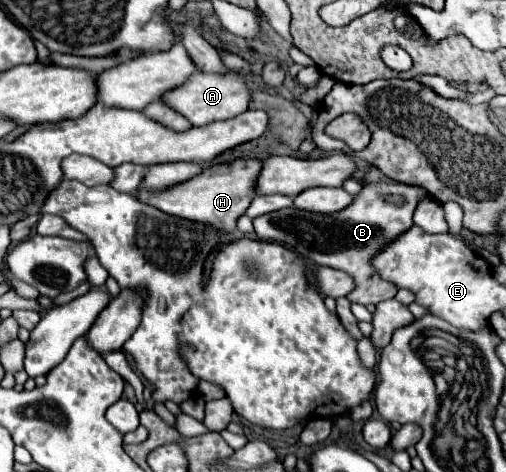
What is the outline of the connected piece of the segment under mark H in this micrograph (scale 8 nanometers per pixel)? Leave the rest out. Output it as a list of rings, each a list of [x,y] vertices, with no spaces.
[[[236,159],[232,163],[210,165],[202,171],[202,175],[198,175],[198,179],[190,179],[190,183],[180,183],[178,187],[170,187],[170,191],[162,191],[158,195],[150,195],[150,191],[140,191],[138,199],[172,217],[204,223],[222,233],[232,233],[236,229],[236,219],[246,213],[254,199],[260,169],[262,159]]]

